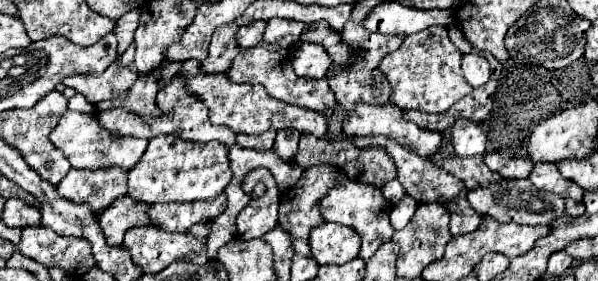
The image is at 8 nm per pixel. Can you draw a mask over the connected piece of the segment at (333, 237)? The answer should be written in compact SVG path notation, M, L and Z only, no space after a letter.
M323 222L315 226L309 234L309 246L313 258L323 264L345 264L357 258L361 248L361 238L357 232L347 226L337 226L331 222Z

